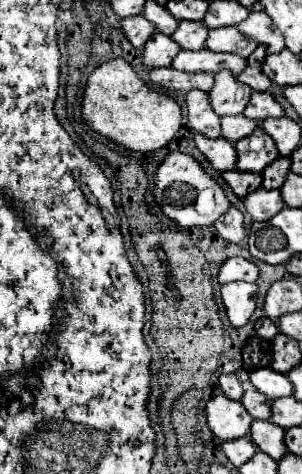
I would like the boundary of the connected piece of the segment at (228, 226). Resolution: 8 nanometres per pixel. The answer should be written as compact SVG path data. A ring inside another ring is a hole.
M231 207L227 211L227 215L223 215L223 219L217 219L215 229L229 243L239 243L247 237L247 229L245 229L245 223L243 223L243 213L237 207Z

